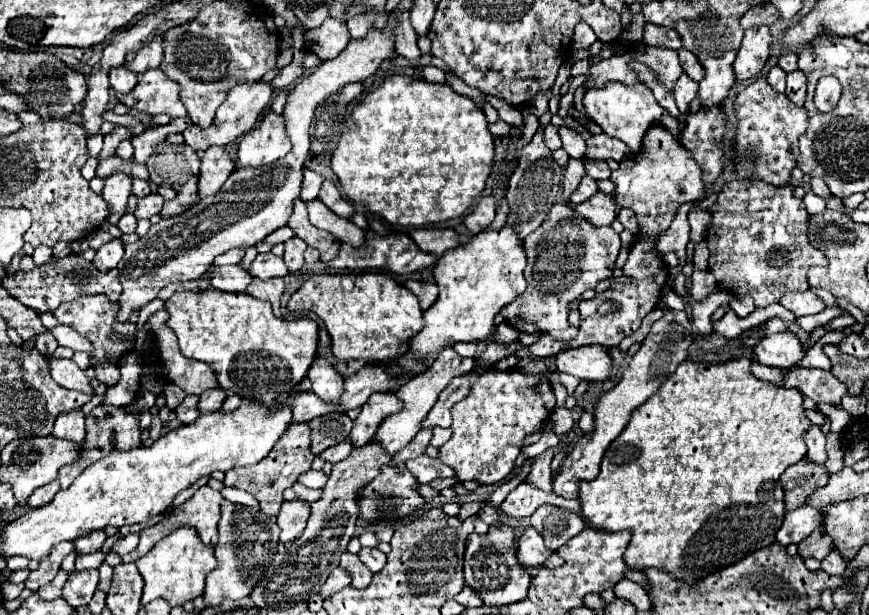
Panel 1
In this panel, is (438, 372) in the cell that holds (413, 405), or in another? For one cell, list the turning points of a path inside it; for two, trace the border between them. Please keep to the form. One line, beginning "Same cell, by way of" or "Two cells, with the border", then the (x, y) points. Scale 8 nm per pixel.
Same cell, by way of (427, 389)

